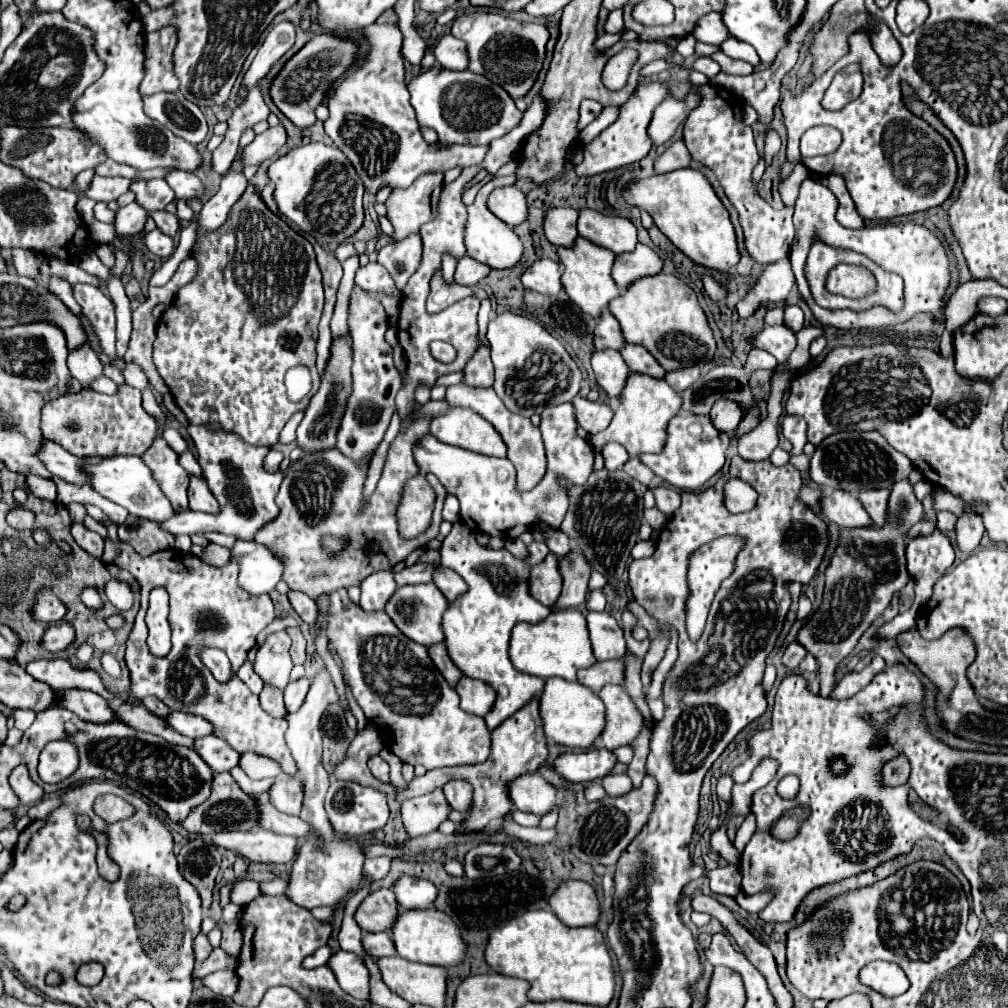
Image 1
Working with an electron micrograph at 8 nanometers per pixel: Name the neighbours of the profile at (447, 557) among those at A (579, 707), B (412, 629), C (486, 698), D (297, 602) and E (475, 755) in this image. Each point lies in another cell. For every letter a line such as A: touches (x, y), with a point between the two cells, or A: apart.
A: touches (542, 690)
B: touches (442, 623)
C: touches (489, 686)
D: apart
E: touches (487, 725)

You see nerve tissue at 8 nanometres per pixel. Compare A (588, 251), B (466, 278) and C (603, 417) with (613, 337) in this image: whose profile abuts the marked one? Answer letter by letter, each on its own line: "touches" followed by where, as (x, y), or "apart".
A: touches (601, 313)
B: apart
C: apart

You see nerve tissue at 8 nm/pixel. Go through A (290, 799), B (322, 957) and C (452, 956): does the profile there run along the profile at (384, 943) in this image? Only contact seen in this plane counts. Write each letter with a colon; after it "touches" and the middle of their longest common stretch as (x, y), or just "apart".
A: apart
B: apart
C: touches (393, 943)

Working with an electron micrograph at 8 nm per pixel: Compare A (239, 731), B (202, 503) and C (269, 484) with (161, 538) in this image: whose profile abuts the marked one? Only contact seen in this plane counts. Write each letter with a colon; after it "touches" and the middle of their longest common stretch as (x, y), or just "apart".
A: touches (148, 554)
B: apart
C: touches (165, 530)

